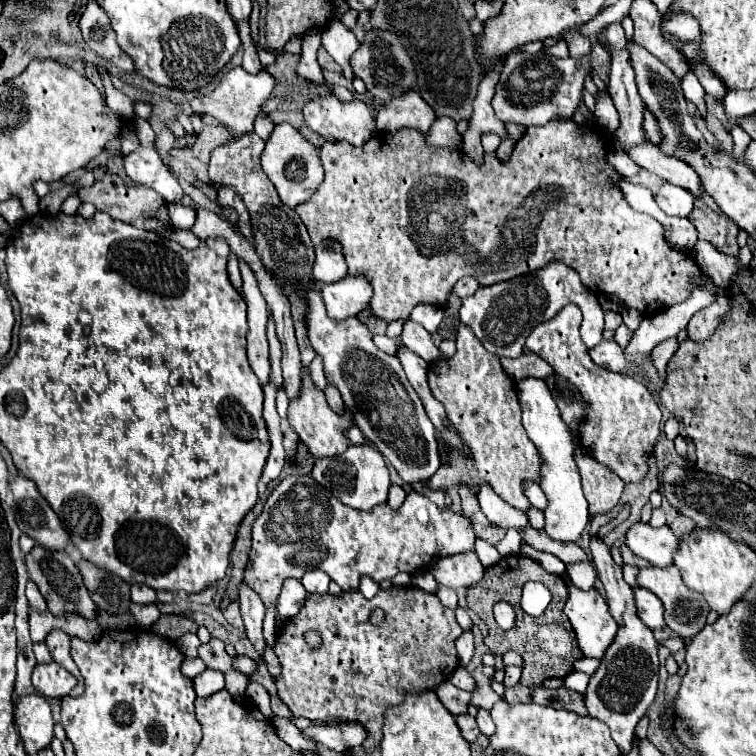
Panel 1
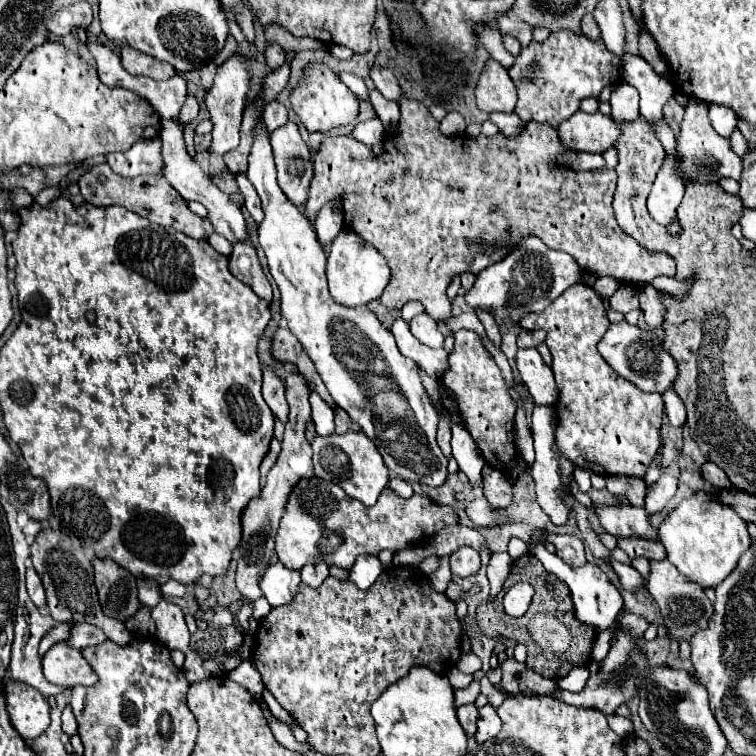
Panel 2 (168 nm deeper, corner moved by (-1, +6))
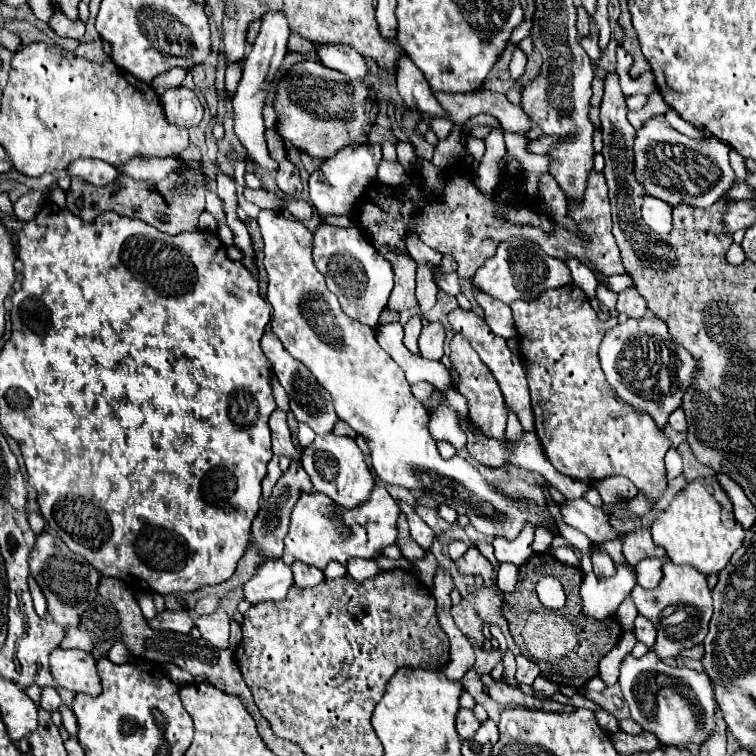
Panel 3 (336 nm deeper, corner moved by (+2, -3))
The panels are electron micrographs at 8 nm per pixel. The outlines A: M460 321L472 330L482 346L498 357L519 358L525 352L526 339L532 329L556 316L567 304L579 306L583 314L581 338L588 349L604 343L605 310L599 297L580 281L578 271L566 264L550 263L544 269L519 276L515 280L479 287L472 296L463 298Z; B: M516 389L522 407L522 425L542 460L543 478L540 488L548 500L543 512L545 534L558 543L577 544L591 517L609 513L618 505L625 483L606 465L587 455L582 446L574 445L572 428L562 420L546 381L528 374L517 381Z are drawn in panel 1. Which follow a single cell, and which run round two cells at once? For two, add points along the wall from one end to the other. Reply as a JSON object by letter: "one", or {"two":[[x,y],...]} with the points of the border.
{"A":"one","B":{"two":[[576,447],[572,457],[578,470],[588,513],[591,516]]}}

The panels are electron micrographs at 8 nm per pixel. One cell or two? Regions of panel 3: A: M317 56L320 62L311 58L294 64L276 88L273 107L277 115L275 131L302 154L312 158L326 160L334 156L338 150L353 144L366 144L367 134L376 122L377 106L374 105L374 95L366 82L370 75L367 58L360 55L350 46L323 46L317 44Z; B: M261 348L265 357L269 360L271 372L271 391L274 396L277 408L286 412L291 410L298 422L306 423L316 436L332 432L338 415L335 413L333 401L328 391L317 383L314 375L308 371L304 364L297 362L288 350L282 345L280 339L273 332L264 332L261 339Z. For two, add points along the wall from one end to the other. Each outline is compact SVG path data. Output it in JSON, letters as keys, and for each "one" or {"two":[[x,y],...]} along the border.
{"A":{"two":[[320,63],[337,70],[347,78],[365,82]]},"B":{"two":[[272,370],[286,393],[289,409]]}}

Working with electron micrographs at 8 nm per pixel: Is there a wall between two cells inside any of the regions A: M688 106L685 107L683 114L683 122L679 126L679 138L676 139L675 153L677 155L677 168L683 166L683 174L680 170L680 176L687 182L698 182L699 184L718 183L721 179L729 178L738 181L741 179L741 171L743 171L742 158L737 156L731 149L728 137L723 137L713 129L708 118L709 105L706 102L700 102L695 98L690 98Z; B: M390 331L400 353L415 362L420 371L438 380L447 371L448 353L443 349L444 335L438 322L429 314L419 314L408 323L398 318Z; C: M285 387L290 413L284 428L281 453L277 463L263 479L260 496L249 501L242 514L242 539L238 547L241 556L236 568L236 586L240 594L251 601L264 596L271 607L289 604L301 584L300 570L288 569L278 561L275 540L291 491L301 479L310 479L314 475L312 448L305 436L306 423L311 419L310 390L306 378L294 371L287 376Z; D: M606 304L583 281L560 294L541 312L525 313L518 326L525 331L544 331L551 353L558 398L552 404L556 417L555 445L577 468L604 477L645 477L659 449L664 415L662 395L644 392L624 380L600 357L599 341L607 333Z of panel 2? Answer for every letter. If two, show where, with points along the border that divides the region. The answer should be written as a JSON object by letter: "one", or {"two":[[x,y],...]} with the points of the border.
{"A":"one","B":{"two":[[408,323],[411,333],[421,342],[430,347],[442,348]]},"C":{"two":[[278,561],[275,561],[258,580],[258,587],[263,595]]},"D":"one"}

